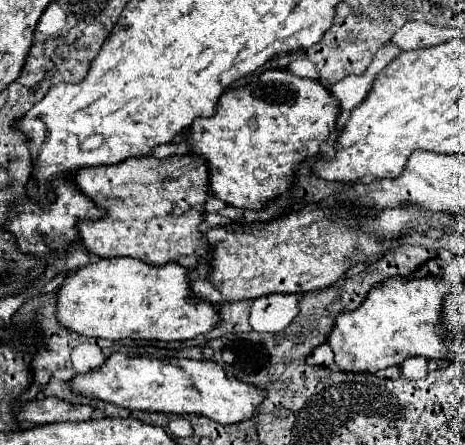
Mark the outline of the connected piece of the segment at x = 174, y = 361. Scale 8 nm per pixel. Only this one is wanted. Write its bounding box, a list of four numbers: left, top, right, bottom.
[72,352,266,424]

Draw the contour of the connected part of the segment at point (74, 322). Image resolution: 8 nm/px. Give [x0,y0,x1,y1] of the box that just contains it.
[58,258,220,340]

